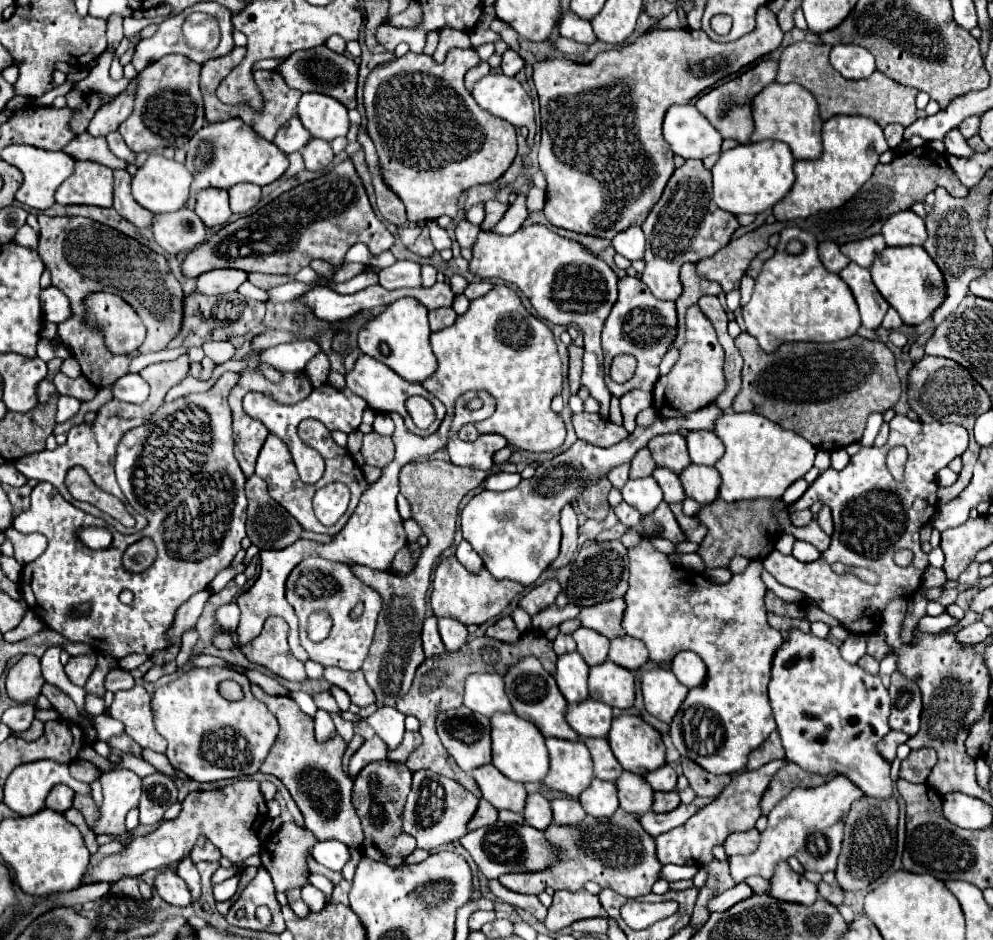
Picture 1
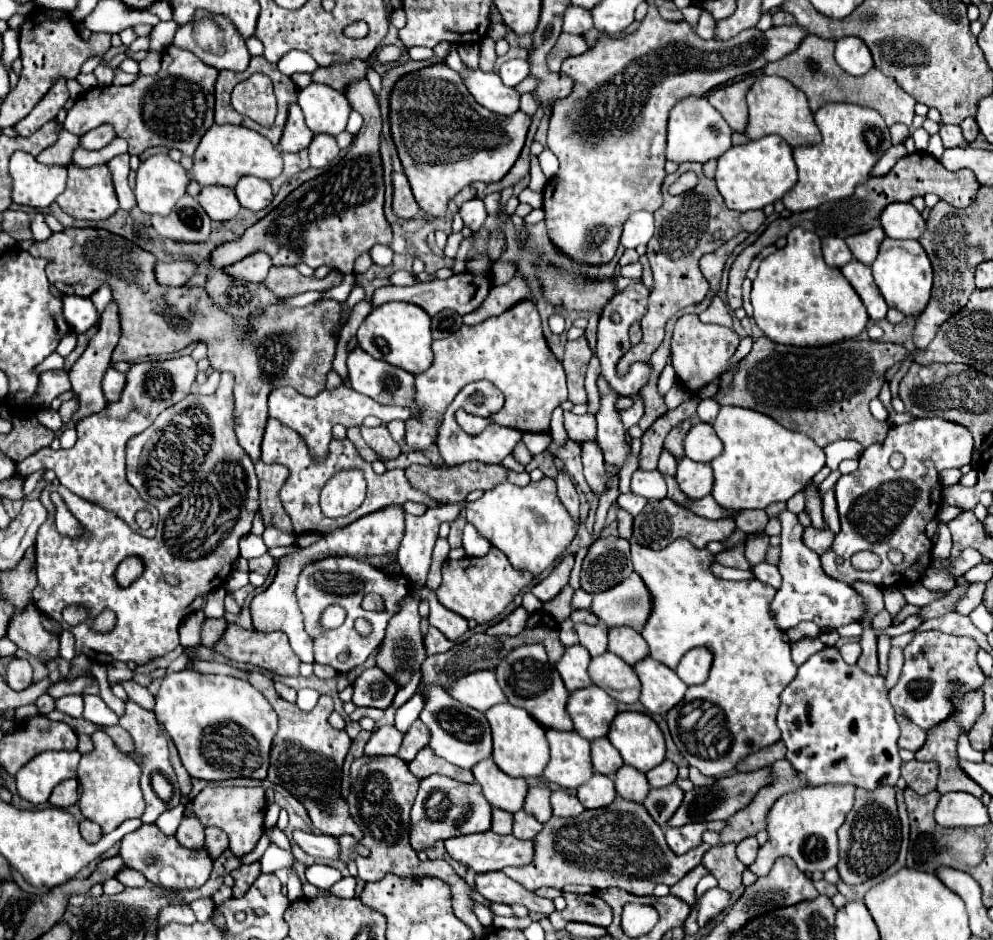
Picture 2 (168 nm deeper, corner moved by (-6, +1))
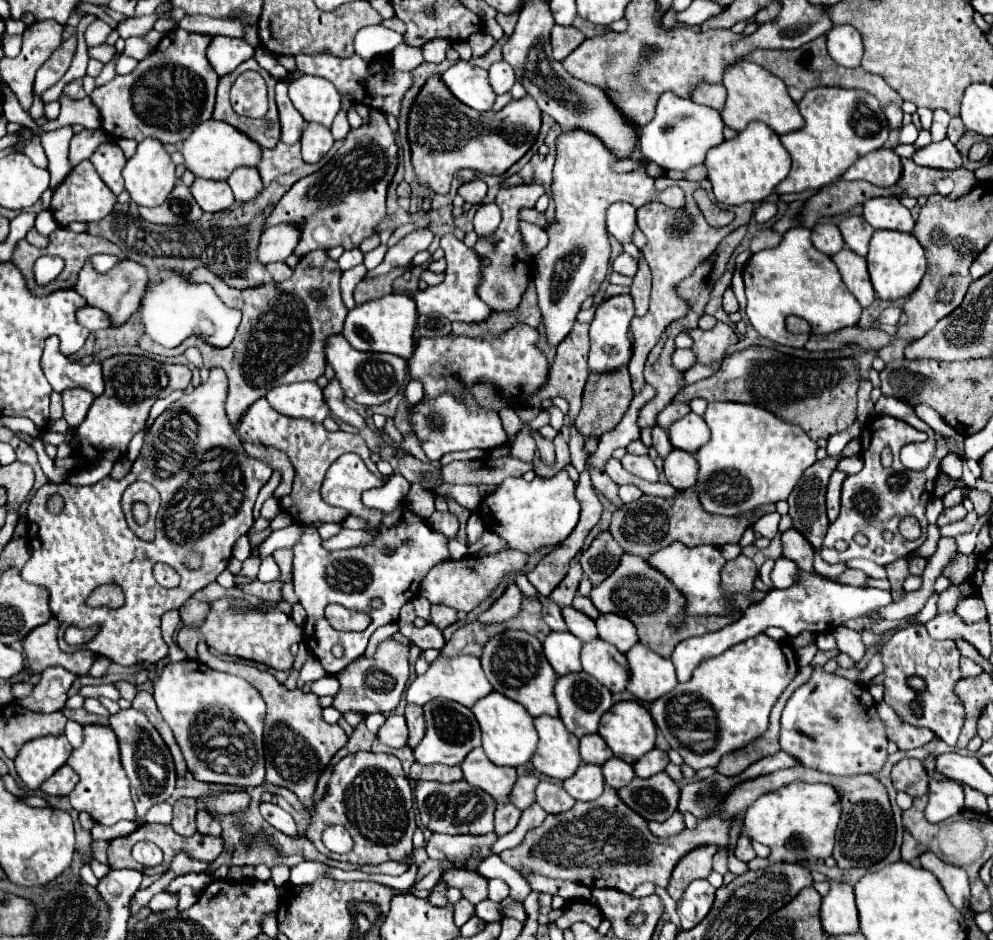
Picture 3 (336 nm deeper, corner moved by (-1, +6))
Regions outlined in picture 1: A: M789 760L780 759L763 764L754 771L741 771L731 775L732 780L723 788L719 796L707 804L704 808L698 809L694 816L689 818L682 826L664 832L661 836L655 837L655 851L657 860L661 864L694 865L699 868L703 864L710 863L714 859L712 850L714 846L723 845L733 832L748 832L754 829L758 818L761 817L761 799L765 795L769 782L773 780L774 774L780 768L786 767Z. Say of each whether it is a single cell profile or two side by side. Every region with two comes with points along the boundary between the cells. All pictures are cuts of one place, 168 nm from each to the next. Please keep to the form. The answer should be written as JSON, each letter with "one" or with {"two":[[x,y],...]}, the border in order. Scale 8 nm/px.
{"A":"one"}

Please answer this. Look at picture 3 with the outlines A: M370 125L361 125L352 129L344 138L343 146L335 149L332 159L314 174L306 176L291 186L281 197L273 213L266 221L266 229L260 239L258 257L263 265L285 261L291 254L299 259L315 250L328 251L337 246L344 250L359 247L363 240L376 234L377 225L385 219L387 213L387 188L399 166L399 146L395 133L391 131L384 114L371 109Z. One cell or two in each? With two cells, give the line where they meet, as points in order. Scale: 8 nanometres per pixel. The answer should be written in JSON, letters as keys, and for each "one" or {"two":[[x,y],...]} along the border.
{"A":{"two":[[266,227],[279,222],[296,223],[301,230],[301,239],[294,248],[294,252]]}}

